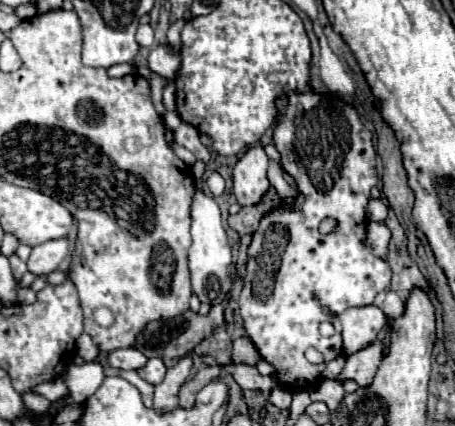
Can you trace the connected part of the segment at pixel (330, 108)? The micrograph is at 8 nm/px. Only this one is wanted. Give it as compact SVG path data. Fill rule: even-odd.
M307 92L307 94L287 94L287 96L281 96L277 98L277 108L279 108L279 124L275 126L275 132L273 132L273 138L275 138L275 148L281 152L281 158L283 158L283 168L297 180L297 186L299 186L299 196L295 198L295 208L287 208L283 206L281 210L275 210L271 212L269 216L265 216L261 220L261 226L259 230L253 234L253 242L249 246L249 262L247 262L247 270L245 270L245 276L243 276L243 290L241 290L241 296L239 296L239 314L243 318L243 328L247 332L247 336L251 338L251 342L255 344L257 352L261 354L263 360L267 360L273 368L275 368L275 374L273 378L277 380L277 384L289 392L295 392L295 390L313 390L315 384L319 384L321 380L315 380L315 378L321 378L323 370L325 370L325 364L311 364L307 358L305 358L305 350L307 348L317 348L325 362L337 358L343 354L343 340L341 340L341 324L337 322L337 314L345 312L347 308L353 308L353 306L369 306L373 304L375 296L385 288L389 286L391 282L391 268L385 260L381 258L375 258L371 254L371 248L367 244L363 244L363 238L365 238L365 228L367 228L367 220L365 220L365 206L369 202L369 190L377 184L377 172L375 172L375 148L371 144L371 132L361 124L359 120L359 114L353 106L341 102L341 98L333 96L333 94L327 94L327 96L321 96L321 94L315 94L315 92ZM325 218L335 218L337 226L333 232L329 234L321 234L317 228L319 228L319 222L325 220ZM323 308L329 310L329 314L323 312ZM329 320L333 326L335 326L335 334L325 338L319 334L319 324Z

